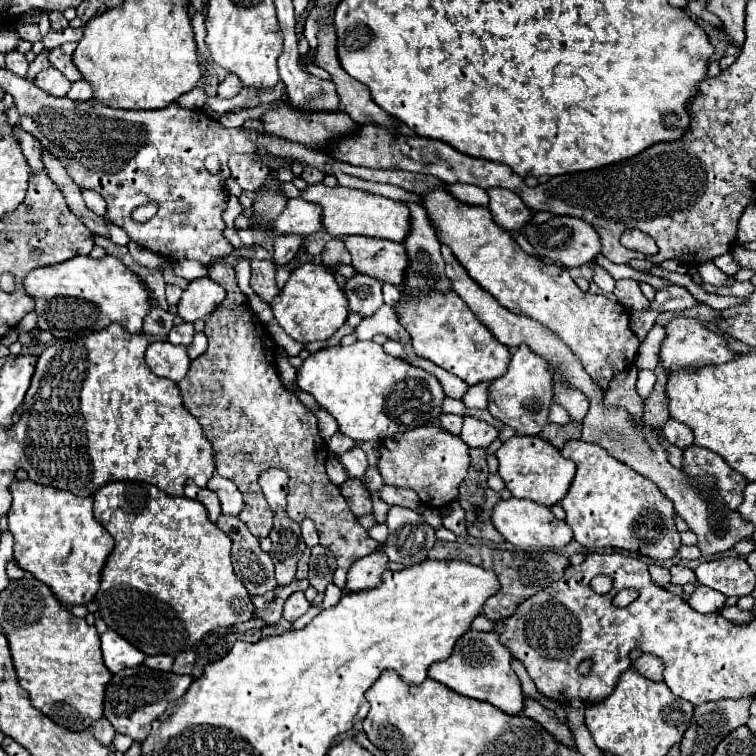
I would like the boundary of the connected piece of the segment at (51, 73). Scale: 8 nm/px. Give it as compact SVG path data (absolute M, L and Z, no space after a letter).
M54 67L50 69L44 69L40 71L36 77L34 77L34 85L50 95L56 95L56 97L64 97L68 91L70 91L70 81Z

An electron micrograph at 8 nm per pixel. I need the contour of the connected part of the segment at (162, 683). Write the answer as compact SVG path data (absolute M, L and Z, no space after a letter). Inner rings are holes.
M146 665L124 669L120 673L114 673L110 683L106 685L104 717L112 723L116 733L130 735L136 743L142 743L150 733L150 723L166 711L166 705L170 701L180 699L186 693L186 689L190 687L190 683L192 683L190 675L178 677L174 673L148 669Z

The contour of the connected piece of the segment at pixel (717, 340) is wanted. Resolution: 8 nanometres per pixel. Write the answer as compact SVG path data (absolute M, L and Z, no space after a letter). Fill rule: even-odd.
M678 317L678 319L672 319L670 325L666 327L666 339L662 341L658 355L664 369L672 371L672 369L698 369L702 365L716 365L716 363L722 365L728 359L732 359L736 353L728 349L726 341L718 331L710 331L706 325L698 321Z

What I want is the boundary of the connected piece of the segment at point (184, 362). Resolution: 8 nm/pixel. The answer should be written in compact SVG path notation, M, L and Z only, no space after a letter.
M156 341L148 347L146 363L158 377L168 377L176 383L186 377L188 367L190 367L186 349L166 343L166 341Z

